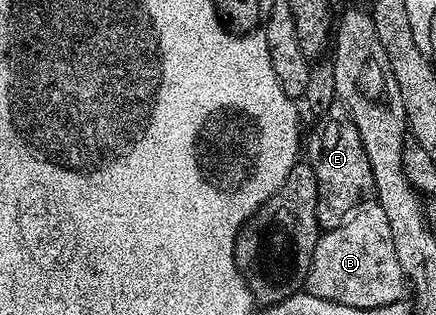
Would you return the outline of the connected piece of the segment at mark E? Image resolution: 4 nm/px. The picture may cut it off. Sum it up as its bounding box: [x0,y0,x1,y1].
[306,103,374,230]

